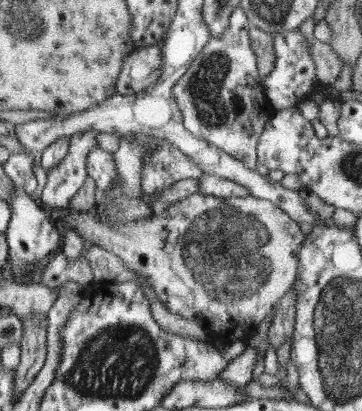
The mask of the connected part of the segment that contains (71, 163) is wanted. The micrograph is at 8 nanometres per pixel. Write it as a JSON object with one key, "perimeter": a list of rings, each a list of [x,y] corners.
{"perimeter":[[[93,128],[70,137],[68,155],[60,165],[46,172],[47,183],[42,192],[36,194],[46,209],[63,209],[71,206],[73,197],[83,189],[88,179],[88,155],[97,147],[99,132]]]}

